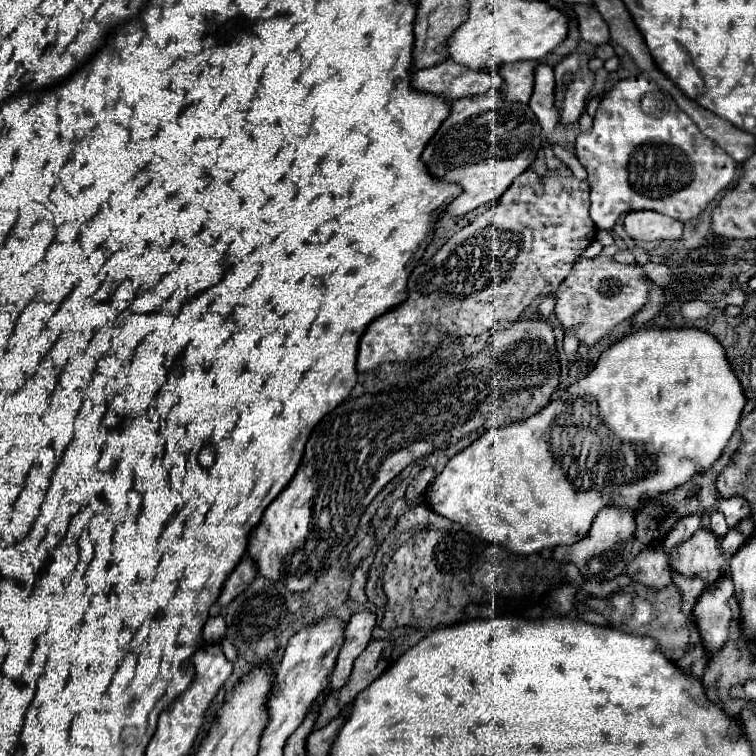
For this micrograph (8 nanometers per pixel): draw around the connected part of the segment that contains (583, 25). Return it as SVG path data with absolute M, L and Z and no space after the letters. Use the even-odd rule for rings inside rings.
M574 5L572 7L578 17L580 37L592 45L602 45L610 39L608 25L602 21L600 13L592 5Z

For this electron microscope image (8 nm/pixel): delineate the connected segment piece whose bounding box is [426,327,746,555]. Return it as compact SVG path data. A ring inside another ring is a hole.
M654 327L640 329L632 335L622 337L612 347L602 351L602 355L596 361L596 365L592 367L592 371L584 379L570 385L562 393L562 397L552 399L546 407L542 407L540 413L534 413L532 417L528 417L524 421L516 421L506 427L492 428L484 435L480 435L464 451L454 455L446 463L444 471L428 485L428 489L426 489L428 505L438 515L442 515L454 523L460 523L466 533L470 533L474 537L482 537L486 541L494 541L512 553L528 555L528 553L536 553L540 549L552 549L562 543L572 545L574 541L580 541L588 533L596 513L602 507L622 507L622 509L636 511L642 501L656 497L660 493L668 493L670 489L676 489L678 485L684 485L686 481L690 481L690 477L708 471L714 465L714 461L722 455L734 429L738 427L744 403L746 403L746 399L744 399L744 393L740 387L740 381L732 373L722 345L710 333L704 333L700 329L654 329ZM600 469L602 469L602 491L598 485ZM620 493L632 493L632 499L626 499L626 495L620 495Z

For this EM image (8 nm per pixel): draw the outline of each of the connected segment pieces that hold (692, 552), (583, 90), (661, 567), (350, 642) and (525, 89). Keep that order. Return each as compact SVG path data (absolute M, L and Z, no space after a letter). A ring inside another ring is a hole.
M700 527L688 541L676 545L670 551L670 563L686 577L700 575L706 585L712 585L726 569L718 537L706 527Z
M572 53L554 67L554 107L560 115L564 129L572 127L582 109L586 95L594 85L594 73L588 69L588 57L584 53Z
M650 545L640 551L628 565L628 575L634 581L640 581L654 589L662 589L666 583L672 583L672 569L662 545Z
M368 611L354 613L350 617L350 621L346 623L344 643L342 643L340 653L338 653L332 677L330 677L330 687L332 689L340 689L348 681L354 661L358 659L358 655L366 649L366 645L370 641L374 623L376 623L376 615L368 613Z
M518 61L514 65L504 65L500 69L500 77L504 79L502 93L506 101L528 103L534 85L534 77L532 77L534 65L538 65L538 61Z

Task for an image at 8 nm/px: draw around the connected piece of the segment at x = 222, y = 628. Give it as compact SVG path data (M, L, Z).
M214 615L204 625L204 639L208 643L218 643L226 635L226 621L222 615Z

